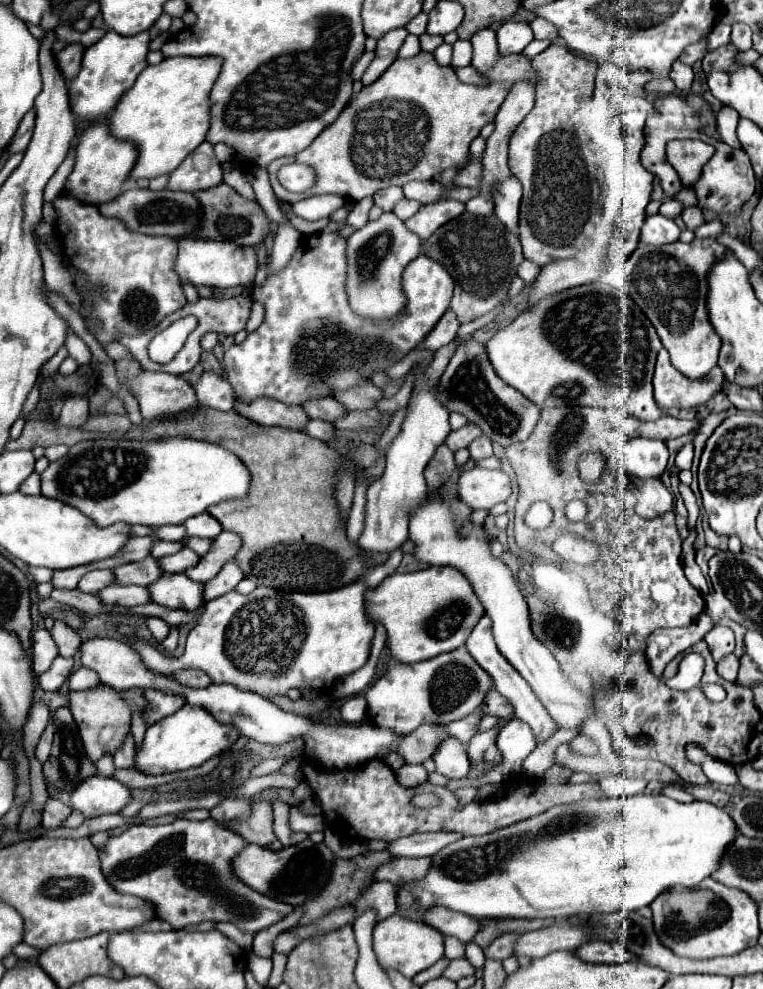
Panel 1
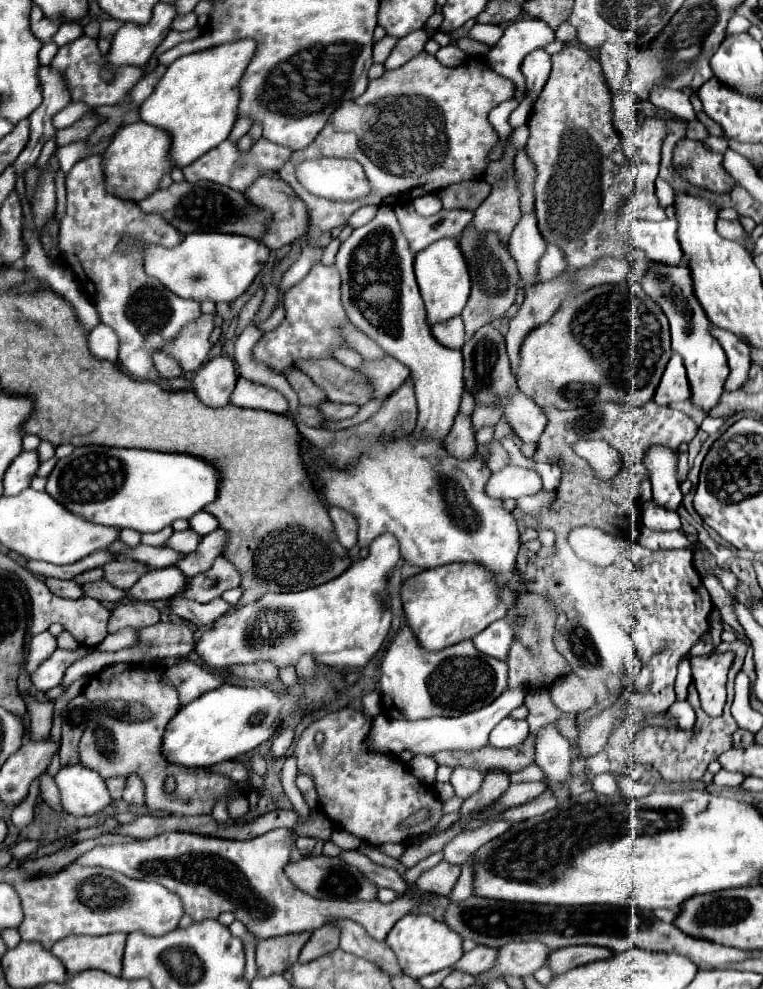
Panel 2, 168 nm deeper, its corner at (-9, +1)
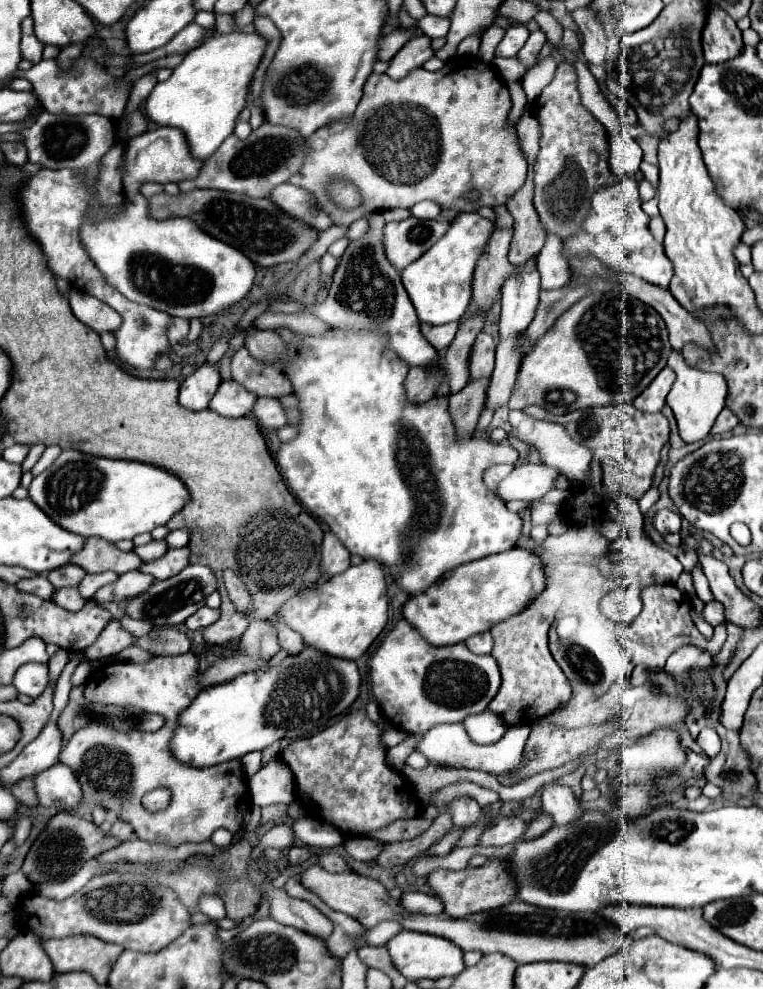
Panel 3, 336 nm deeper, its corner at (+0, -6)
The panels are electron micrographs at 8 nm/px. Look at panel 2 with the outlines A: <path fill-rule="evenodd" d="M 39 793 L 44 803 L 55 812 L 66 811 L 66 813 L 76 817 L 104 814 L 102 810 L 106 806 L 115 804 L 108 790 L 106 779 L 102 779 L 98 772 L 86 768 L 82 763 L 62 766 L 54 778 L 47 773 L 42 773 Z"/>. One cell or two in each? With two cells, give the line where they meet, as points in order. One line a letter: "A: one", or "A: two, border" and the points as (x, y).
A: two, border (54, 778), (60, 794), (63, 810)

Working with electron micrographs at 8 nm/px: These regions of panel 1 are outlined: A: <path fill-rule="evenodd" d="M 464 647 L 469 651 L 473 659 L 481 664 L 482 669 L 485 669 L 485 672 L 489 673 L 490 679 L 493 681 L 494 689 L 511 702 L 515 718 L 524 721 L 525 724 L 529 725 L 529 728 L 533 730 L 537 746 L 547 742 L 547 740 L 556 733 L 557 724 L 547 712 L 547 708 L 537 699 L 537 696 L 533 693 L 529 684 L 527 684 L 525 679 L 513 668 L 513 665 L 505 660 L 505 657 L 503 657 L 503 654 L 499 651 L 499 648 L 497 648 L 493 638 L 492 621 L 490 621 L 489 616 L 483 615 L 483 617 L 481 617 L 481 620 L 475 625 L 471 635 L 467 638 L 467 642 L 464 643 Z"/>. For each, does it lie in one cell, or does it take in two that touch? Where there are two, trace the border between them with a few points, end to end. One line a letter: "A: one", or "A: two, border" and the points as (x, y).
A: one

